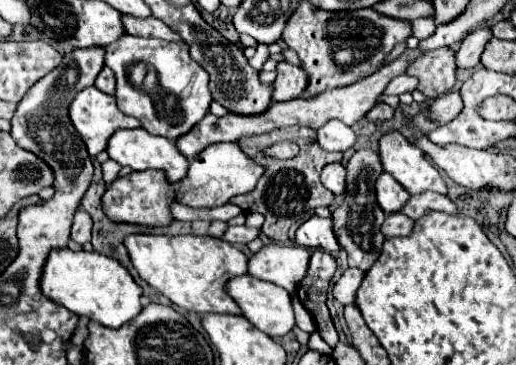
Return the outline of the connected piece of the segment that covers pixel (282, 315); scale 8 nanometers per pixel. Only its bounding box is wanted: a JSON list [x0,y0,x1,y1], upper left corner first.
[226,273,294,337]

